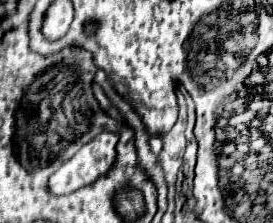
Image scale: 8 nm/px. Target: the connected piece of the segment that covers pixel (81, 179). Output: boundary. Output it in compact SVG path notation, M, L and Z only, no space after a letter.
M101 133L67 159L51 177L49 193L69 195L83 185L91 185L113 167L117 133Z

